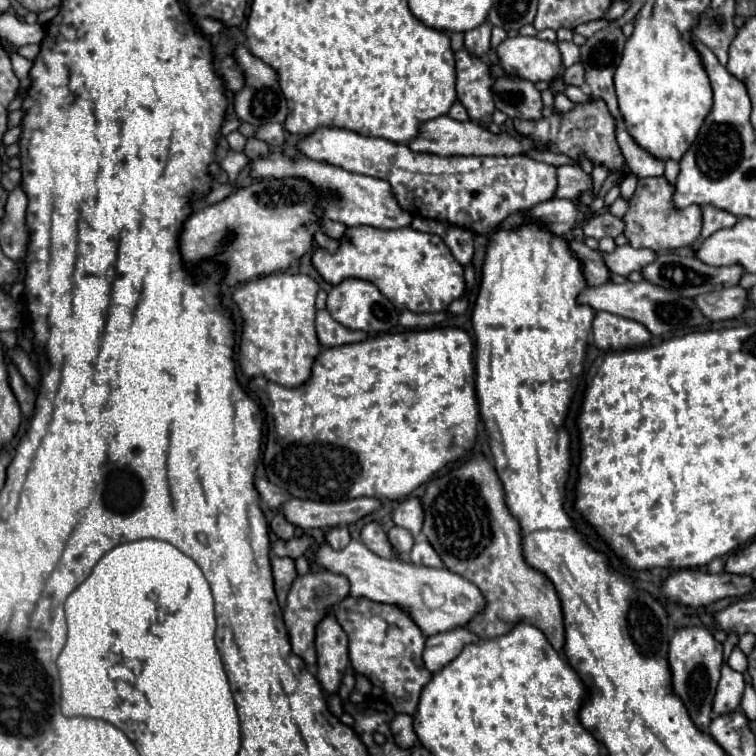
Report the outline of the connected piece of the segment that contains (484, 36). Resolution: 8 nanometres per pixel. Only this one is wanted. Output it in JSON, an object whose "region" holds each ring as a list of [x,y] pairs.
{"region":[[[488,21],[478,25],[476,29],[470,29],[464,35],[464,47],[476,57],[484,57],[490,49],[490,31],[492,31],[492,25]]]}

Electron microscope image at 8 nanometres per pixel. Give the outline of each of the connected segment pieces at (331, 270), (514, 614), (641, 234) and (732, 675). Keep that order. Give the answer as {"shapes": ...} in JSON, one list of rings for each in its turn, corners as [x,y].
{"shapes":[[[[366,225],[350,227],[348,241],[340,243],[340,249],[334,255],[318,247],[312,255],[312,263],[330,285],[336,285],[348,277],[374,283],[398,311],[408,309],[414,313],[442,313],[452,301],[466,295],[464,267],[456,263],[444,241],[438,235],[422,233],[412,227],[392,231]]],[[[480,455],[442,477],[434,477],[426,487],[422,505],[422,533],[444,561],[444,567],[476,583],[486,597],[484,613],[468,623],[468,631],[482,639],[494,639],[506,635],[518,623],[530,623],[546,635],[558,653],[564,653],[566,633],[560,597],[552,581],[526,563],[520,523],[504,503],[504,487],[494,465]]],[[[664,175],[660,177],[644,177],[638,179],[638,187],[632,195],[630,201],[630,209],[624,215],[626,221],[626,231],[624,235],[628,237],[630,245],[640,249],[652,249],[652,251],[668,251],[668,249],[678,249],[678,247],[686,247],[692,245],[702,231],[702,209],[692,205],[692,207],[684,207],[678,209],[672,203],[672,195],[674,195],[674,185],[668,183],[668,179]]],[[[726,663],[722,665],[722,679],[718,683],[716,689],[716,697],[714,697],[714,713],[724,715],[724,713],[732,713],[734,709],[738,709],[740,699],[744,693],[744,679],[742,673],[730,669]]]]}

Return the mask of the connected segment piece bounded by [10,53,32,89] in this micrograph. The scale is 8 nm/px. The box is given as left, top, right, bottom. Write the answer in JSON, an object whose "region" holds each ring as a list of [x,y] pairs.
{"region":[[[12,53],[12,55],[10,55],[10,59],[12,59],[12,67],[14,67],[14,73],[16,73],[16,77],[20,79],[20,85],[22,85],[22,89],[26,89],[26,87],[30,85],[28,71],[30,71],[30,67],[32,67],[32,61],[28,61],[28,59],[20,57],[18,53]]]}

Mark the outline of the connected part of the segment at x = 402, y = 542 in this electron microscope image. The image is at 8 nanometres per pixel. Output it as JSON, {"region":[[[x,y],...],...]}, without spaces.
{"region":[[[394,525],[388,531],[388,539],[390,539],[392,547],[396,549],[396,553],[400,553],[400,555],[408,555],[410,549],[414,547],[414,535],[408,529],[404,529],[404,527],[396,527]]]}

